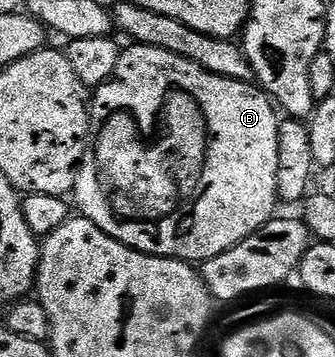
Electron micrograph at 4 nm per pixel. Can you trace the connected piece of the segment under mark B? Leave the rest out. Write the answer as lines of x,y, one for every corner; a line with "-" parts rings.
137,43
129,47
123,48
120,63
116,63
114,76
92,93
90,140
82,157
82,163
78,167
78,178
72,194
77,212
92,223
96,223
100,231
104,231
112,239
116,239
121,245
127,245
137,253
146,253
150,257
173,257
176,261
187,263
203,263
240,244
275,216
274,204
279,204
280,201
278,196
280,117
276,112
275,102
257,84
221,77
172,51

